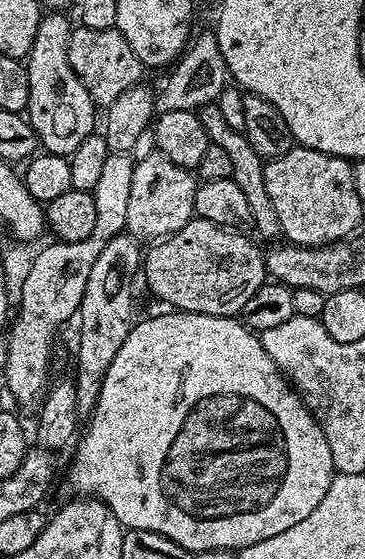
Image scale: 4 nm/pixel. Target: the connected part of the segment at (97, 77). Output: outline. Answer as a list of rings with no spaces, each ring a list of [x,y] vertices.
[[[82,25],[76,26],[72,30],[71,40],[67,46],[67,56],[73,73],[77,73],[91,100],[103,109],[117,101],[117,97],[121,97],[125,89],[136,86],[142,80],[139,78],[145,74],[144,65],[137,57],[137,53],[129,49],[129,41],[125,41],[123,34],[114,27],[89,29]]]

